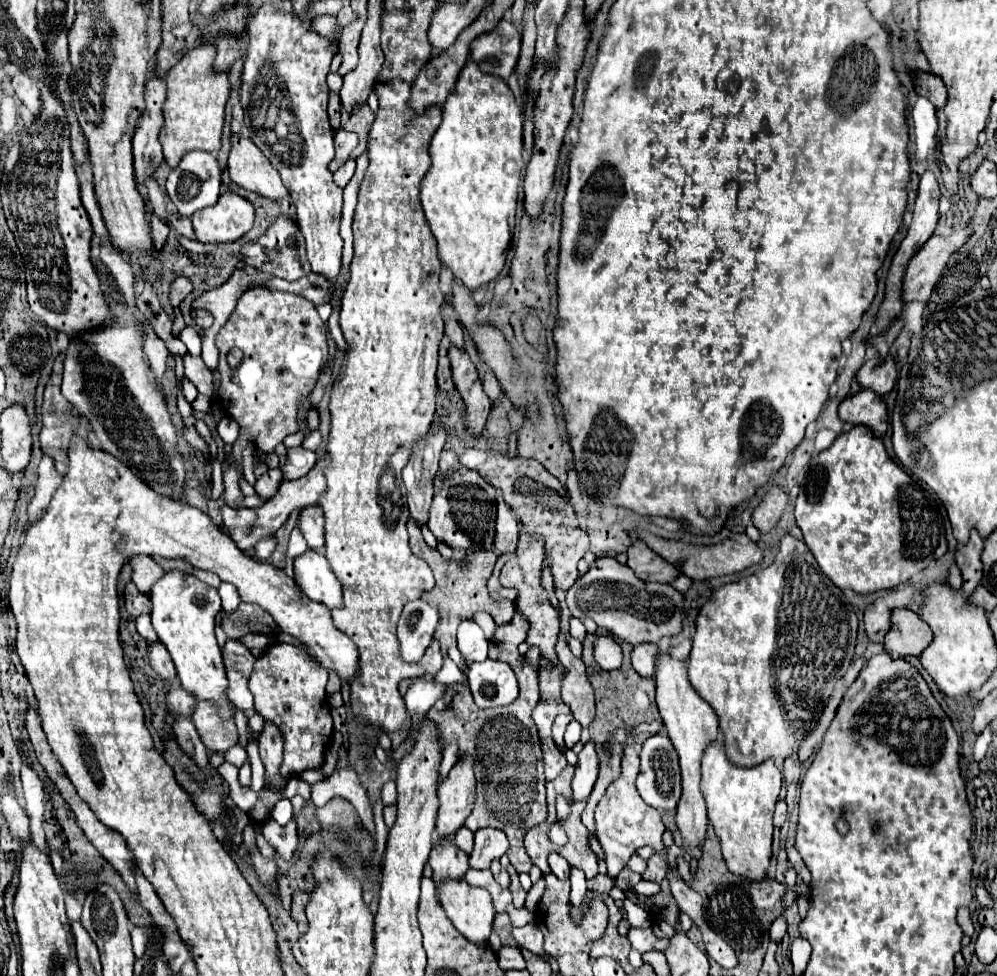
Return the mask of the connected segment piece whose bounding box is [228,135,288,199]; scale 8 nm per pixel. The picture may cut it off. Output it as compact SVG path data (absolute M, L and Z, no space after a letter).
M232 135L228 173L230 179L246 191L254 191L270 199L284 199L288 195L276 169L272 169L264 153L244 135Z

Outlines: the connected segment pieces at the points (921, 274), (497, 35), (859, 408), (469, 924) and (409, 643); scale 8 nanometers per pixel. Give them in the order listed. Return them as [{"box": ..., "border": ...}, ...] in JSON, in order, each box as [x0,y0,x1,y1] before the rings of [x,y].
[{"box":[904,229,970,303],"border":[[[954,229],[948,237],[934,235],[910,261],[904,275],[904,301],[922,301],[926,303],[936,281],[940,279],[950,255],[958,251],[968,237],[970,229]]]},{"box":[468,21,520,81],"border":[[[500,21],[496,29],[472,41],[468,59],[474,61],[482,73],[496,75],[508,81],[518,61],[518,55],[520,55],[520,35],[516,27],[508,21]]]},{"box":[840,389,888,437],"border":[[[862,389],[856,395],[846,397],[840,403],[840,419],[850,425],[866,425],[874,431],[876,437],[882,437],[886,433],[886,421],[888,421],[888,409],[880,395],[872,393],[870,389]]]},{"box":[436,879,494,941],"border":[[[464,879],[460,881],[444,881],[436,887],[440,897],[440,905],[450,917],[452,925],[468,939],[468,941],[488,941],[494,921],[494,907],[490,893],[482,887],[472,887]]]},{"box":[396,599,440,663],"border":[[[422,599],[404,605],[396,635],[400,641],[400,657],[406,663],[418,663],[422,659],[440,621],[438,617],[440,615],[436,613],[436,609],[432,609],[432,605]]]}]

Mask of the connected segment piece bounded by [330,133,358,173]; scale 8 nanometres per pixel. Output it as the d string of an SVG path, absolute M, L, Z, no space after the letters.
M336 133L334 137L334 145L336 145L336 157L330 163L330 171L334 173L336 169L340 169L350 157L354 147L358 145L358 137L354 133Z

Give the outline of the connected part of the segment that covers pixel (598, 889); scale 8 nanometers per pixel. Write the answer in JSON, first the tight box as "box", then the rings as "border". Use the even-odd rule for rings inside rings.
{"box":[588,875,614,893],"border":[[[596,875],[594,879],[588,881],[588,889],[594,893],[610,893],[614,885],[614,879],[610,879],[608,875]]]}

